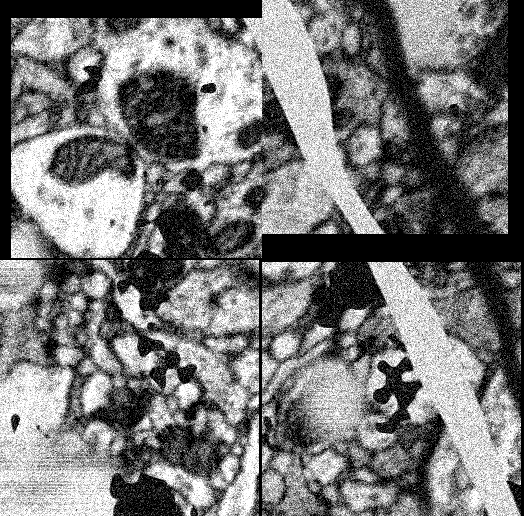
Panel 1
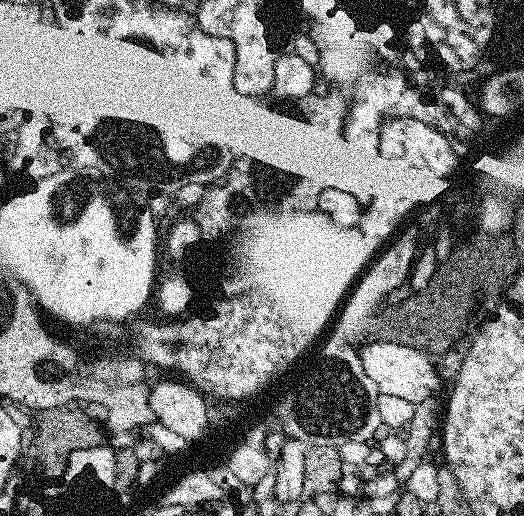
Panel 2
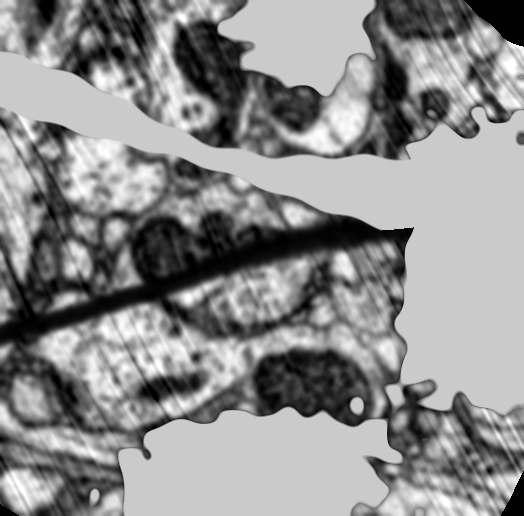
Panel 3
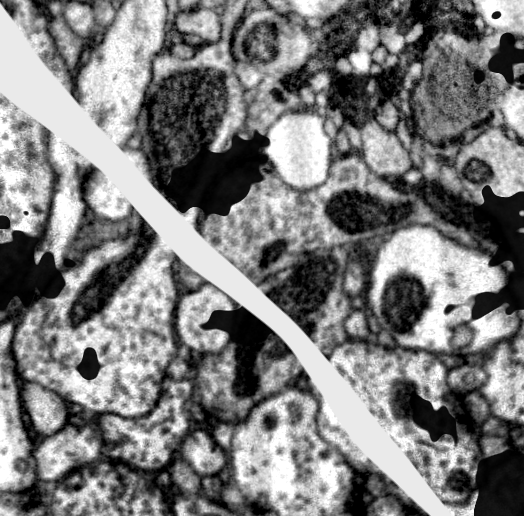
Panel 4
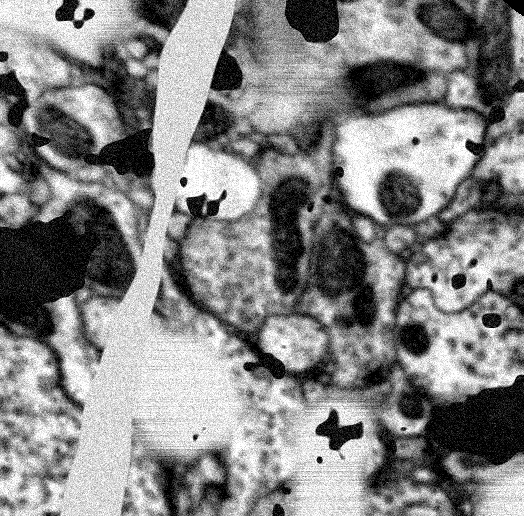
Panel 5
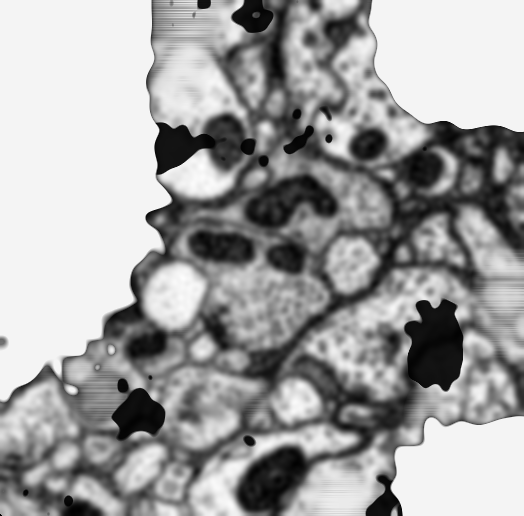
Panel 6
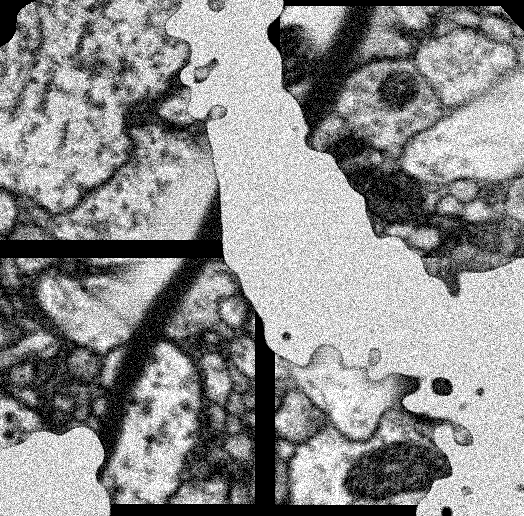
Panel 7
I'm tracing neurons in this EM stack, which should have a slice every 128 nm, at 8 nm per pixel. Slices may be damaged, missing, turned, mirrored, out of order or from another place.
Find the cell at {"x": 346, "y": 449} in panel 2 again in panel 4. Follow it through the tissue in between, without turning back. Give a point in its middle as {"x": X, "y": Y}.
{"x": 180, "y": 49}

